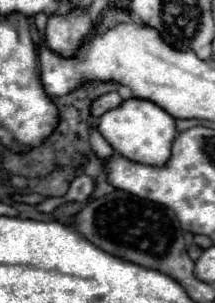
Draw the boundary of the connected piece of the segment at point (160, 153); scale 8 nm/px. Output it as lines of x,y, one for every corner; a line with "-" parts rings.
137,97
123,99
117,107
105,111
97,121
97,129
117,155
125,155
131,161
139,161
145,165
163,165
163,161
171,157
171,141
177,133
175,119
165,109
161,109
153,101

